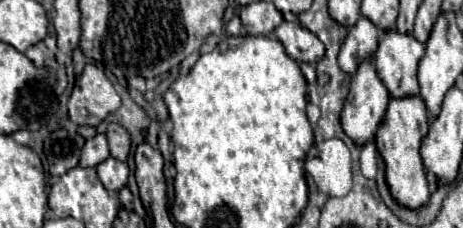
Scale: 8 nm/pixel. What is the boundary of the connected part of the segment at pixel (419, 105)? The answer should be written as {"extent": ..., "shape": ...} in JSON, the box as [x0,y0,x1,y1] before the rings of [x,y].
{"extent":[375,95,429,209],"shape":[[[417,95],[417,97],[391,99],[375,135],[377,149],[385,161],[385,177],[391,187],[391,195],[401,205],[411,209],[417,209],[429,201],[429,183],[419,153],[421,139],[425,137],[427,129],[429,129],[429,111],[425,107],[425,101]]]}

